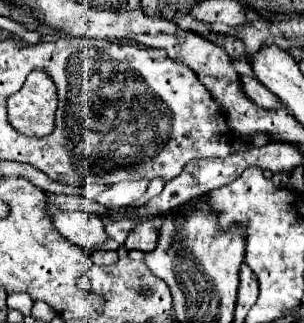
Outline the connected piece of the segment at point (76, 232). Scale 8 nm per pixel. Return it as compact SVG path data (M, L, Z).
M60 211L58 215L52 217L52 223L68 241L82 247L84 251L98 249L98 243L102 239L108 239L104 231L104 221L96 215L88 215L80 211L78 213Z

